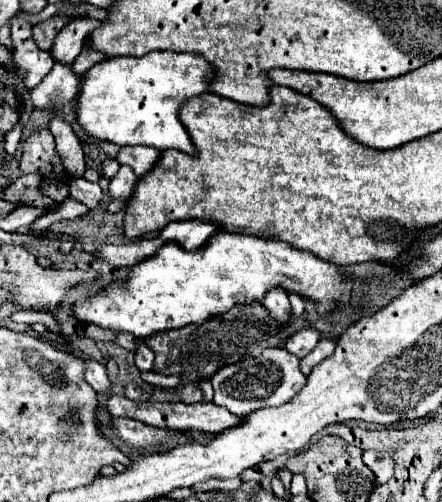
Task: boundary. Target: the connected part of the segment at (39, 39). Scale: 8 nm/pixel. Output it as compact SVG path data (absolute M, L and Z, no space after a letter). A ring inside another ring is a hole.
M52 16L50 20L36 24L36 26L32 28L32 38L34 38L34 42L38 44L38 48L50 52L50 50L52 50L52 44L54 44L54 38L58 36L58 32L60 32L70 20L72 20L72 16L66 16L66 18Z

